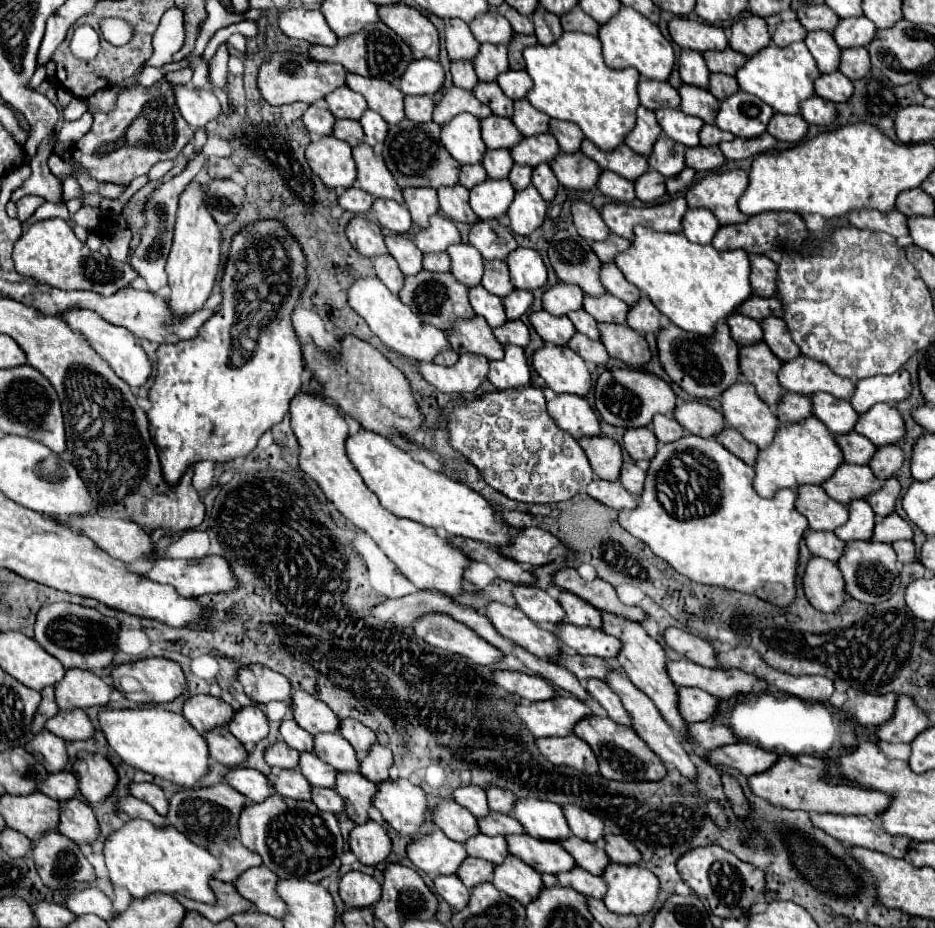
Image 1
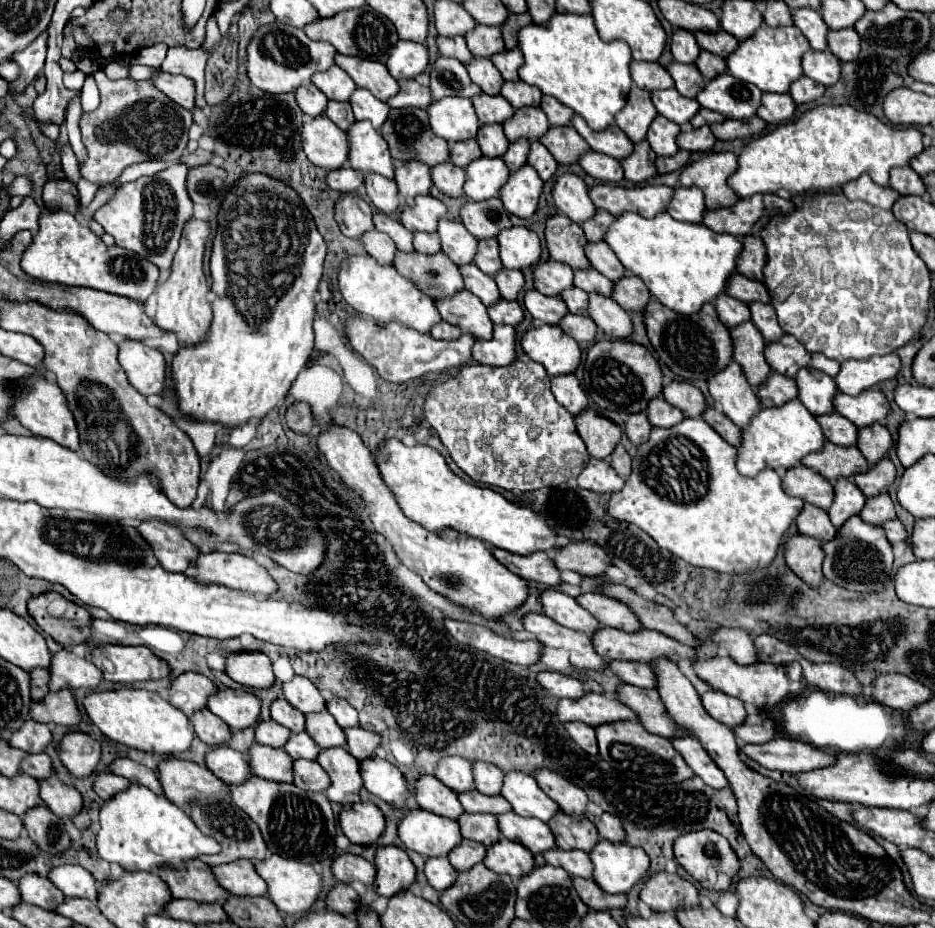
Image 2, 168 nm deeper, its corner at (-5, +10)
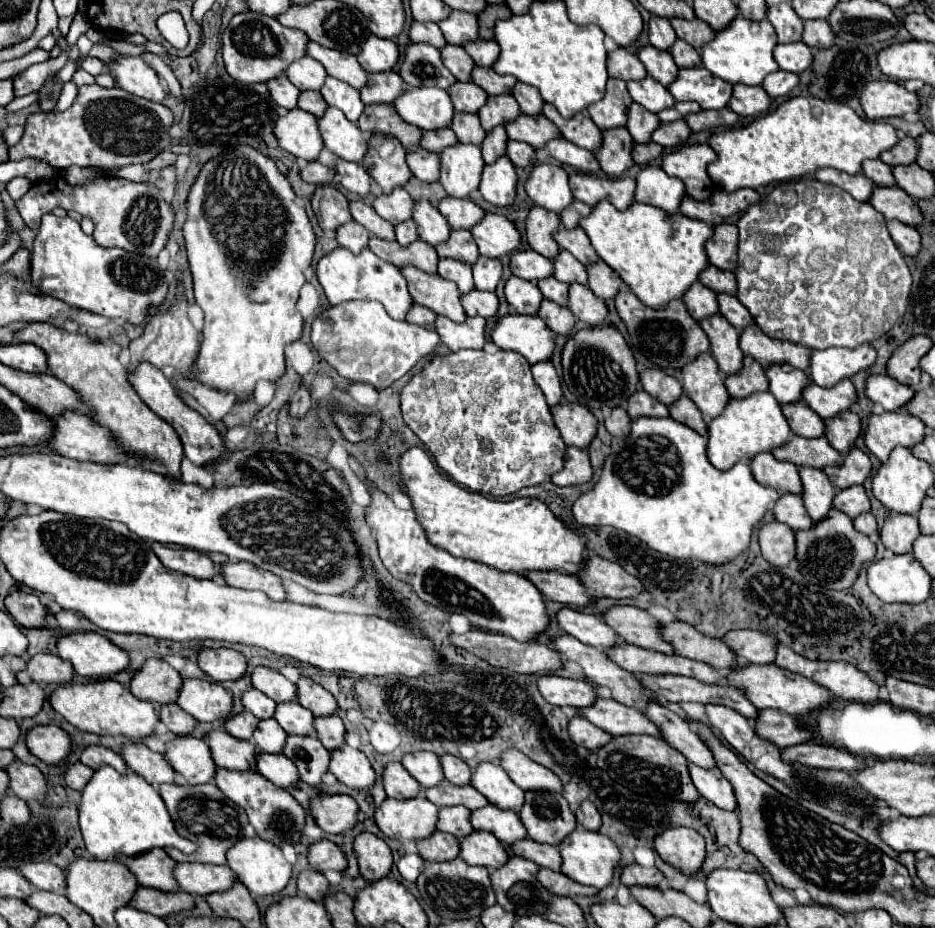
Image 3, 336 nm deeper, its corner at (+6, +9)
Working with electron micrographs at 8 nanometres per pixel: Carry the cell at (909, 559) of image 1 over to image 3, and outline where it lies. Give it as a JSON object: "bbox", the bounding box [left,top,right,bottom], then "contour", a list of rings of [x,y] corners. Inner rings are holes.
{"bbox":[853,513,879,537],"contour":[[[863,513],[863,515],[859,515],[857,519],[853,519],[853,525],[855,525],[857,531],[861,531],[861,533],[865,533],[865,535],[871,535],[871,537],[875,537],[875,535],[879,533],[879,527],[877,527],[877,521],[875,521],[873,513]]]}

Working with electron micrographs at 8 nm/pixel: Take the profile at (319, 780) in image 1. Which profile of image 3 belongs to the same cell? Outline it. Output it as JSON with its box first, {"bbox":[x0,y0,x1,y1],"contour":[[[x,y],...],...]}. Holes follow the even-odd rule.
{"bbox":[253,719,287,753],"contour":[[[275,719],[259,721],[259,729],[255,731],[253,741],[265,753],[283,753],[287,743],[287,733],[281,729],[281,725]]]}

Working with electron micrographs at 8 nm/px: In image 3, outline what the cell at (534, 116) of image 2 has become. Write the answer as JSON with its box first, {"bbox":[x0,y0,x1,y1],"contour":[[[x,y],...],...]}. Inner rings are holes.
{"bbox":[477,95,521,131],"contour":[[[503,95],[503,97],[489,97],[485,109],[479,109],[477,115],[481,119],[483,129],[491,131],[497,125],[505,125],[517,119],[521,115],[521,109],[513,95]]]}

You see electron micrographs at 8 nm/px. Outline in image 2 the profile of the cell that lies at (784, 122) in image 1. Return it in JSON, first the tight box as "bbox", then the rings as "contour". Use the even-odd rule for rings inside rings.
{"bbox":[756,92,796,124],"contour":[[[764,92],[762,104],[756,114],[768,124],[782,124],[794,118],[794,110],[796,110],[796,104],[788,94],[778,96],[778,94]]]}

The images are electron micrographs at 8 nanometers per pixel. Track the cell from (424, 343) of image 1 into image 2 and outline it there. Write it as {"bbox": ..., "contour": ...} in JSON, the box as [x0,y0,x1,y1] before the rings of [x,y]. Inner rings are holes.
{"bbox":[338,254,442,334],"contour":[[[368,254],[350,256],[342,260],[338,270],[338,288],[346,304],[350,304],[356,312],[372,316],[380,322],[398,320],[418,332],[428,334],[430,328],[442,320],[430,296],[426,296],[412,280],[404,280],[404,276],[398,274],[398,270],[392,264],[378,264]]]}

